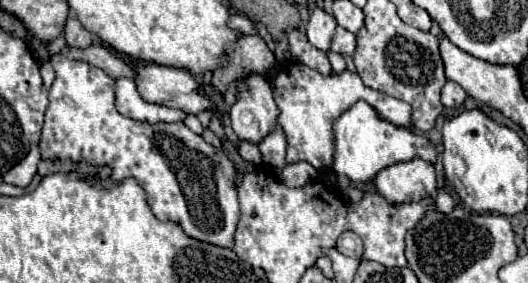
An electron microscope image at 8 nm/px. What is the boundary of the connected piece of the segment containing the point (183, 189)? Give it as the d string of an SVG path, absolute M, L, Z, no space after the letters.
M62 54L50 58L50 64L56 72L56 80L50 88L50 104L44 118L40 152L42 158L62 158L80 162L86 160L96 166L112 166L112 178L116 182L124 178L136 178L136 182L144 188L148 196L148 206L152 208L158 220L172 220L182 226L182 230L196 240L232 248L234 246L234 230L238 224L238 198L236 198L236 170L228 156L206 144L202 136L194 134L182 122L176 124L154 124L148 126L138 120L124 118L116 110L116 96L114 96L114 80L104 74L104 70L90 66L86 62L68 60Z

